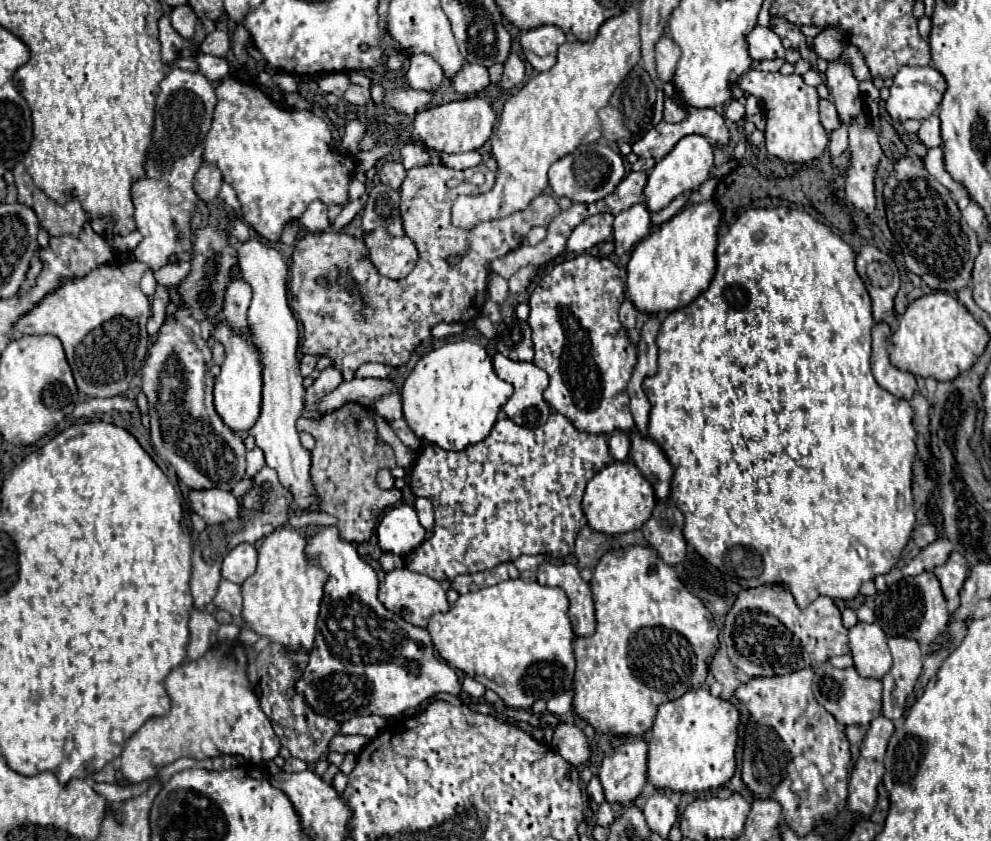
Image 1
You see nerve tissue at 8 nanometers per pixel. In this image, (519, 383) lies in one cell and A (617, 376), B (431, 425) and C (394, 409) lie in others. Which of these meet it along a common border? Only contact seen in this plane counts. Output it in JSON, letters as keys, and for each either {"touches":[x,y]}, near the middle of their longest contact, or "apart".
{"A":{"touches":[546,385]},"B":{"touches":[506,382]},"C":"apart"}

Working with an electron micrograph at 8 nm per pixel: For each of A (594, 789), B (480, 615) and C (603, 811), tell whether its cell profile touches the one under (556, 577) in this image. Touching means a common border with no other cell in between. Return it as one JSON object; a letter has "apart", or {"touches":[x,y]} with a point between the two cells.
{"A":"apart","B":{"touches":[566,598]},"C":"apart"}

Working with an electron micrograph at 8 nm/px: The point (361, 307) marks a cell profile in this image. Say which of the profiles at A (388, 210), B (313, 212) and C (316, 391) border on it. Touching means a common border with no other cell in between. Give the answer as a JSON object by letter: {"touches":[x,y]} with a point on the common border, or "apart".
{"A":{"touches":[406,236]},"B":{"touches":[316,231]},"C":{"touches":[339,371]}}

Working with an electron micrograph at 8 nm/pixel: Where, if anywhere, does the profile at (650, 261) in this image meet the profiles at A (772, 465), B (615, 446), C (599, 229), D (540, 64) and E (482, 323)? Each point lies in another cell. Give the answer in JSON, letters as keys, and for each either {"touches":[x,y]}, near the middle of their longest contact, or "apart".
{"A":{"touches":[706,287]},"B":"apart","C":"apart","D":"apart","E":"apart"}

